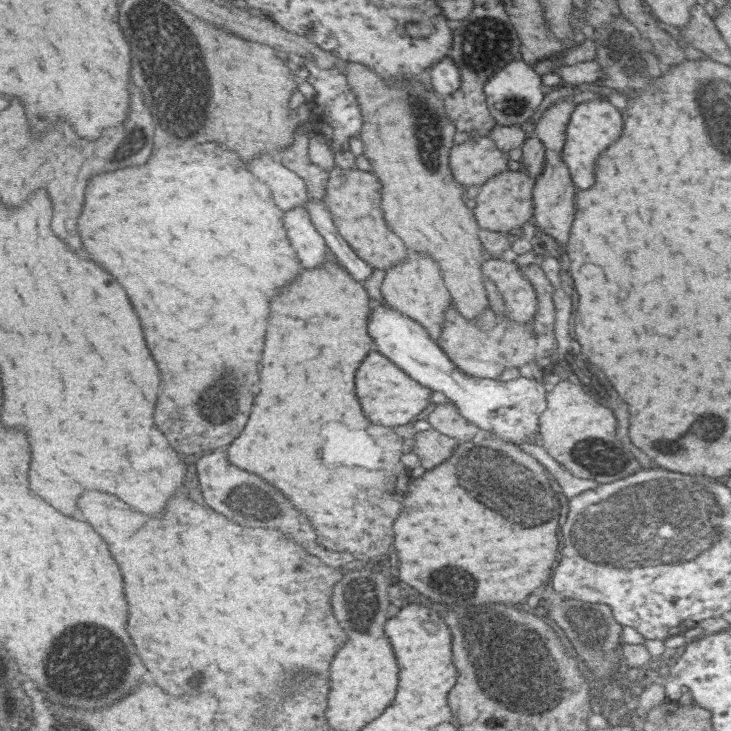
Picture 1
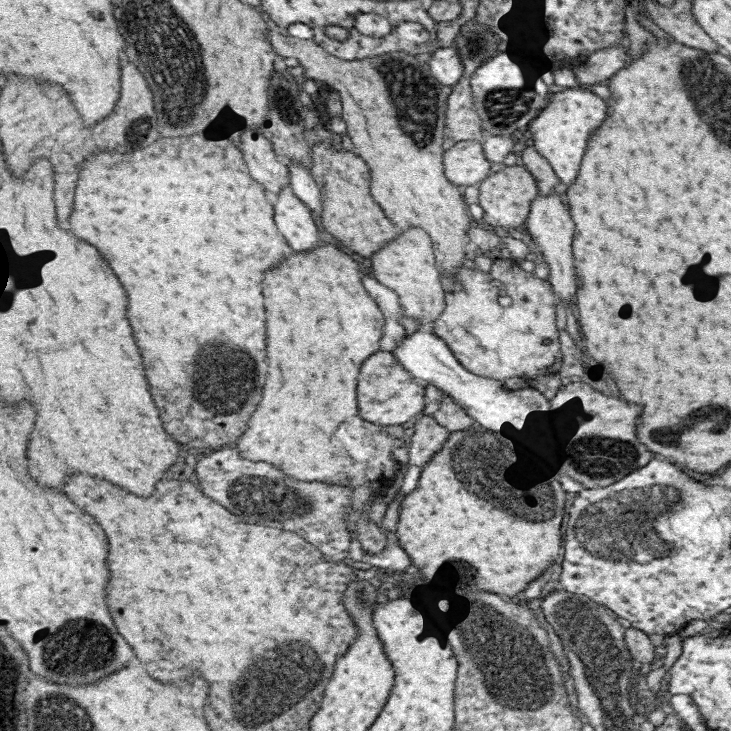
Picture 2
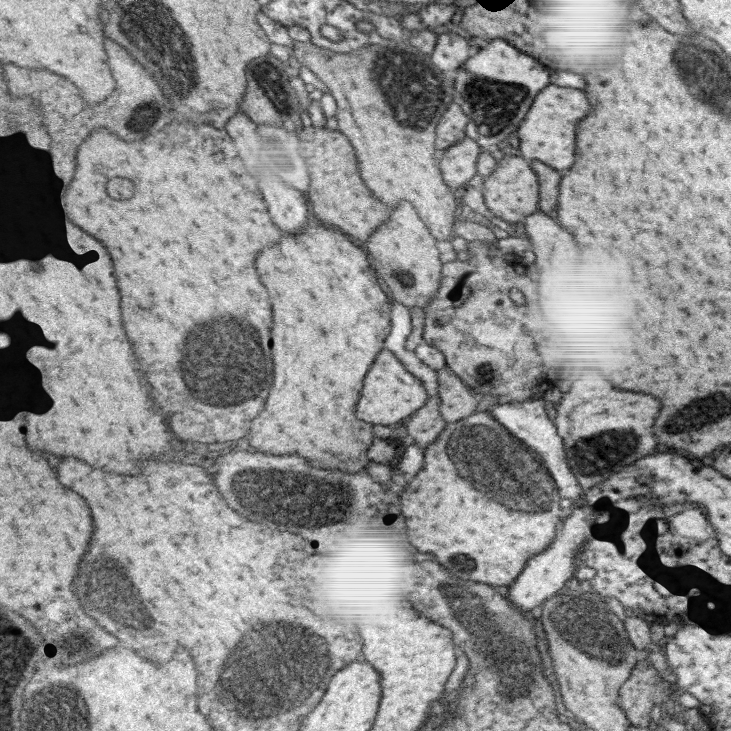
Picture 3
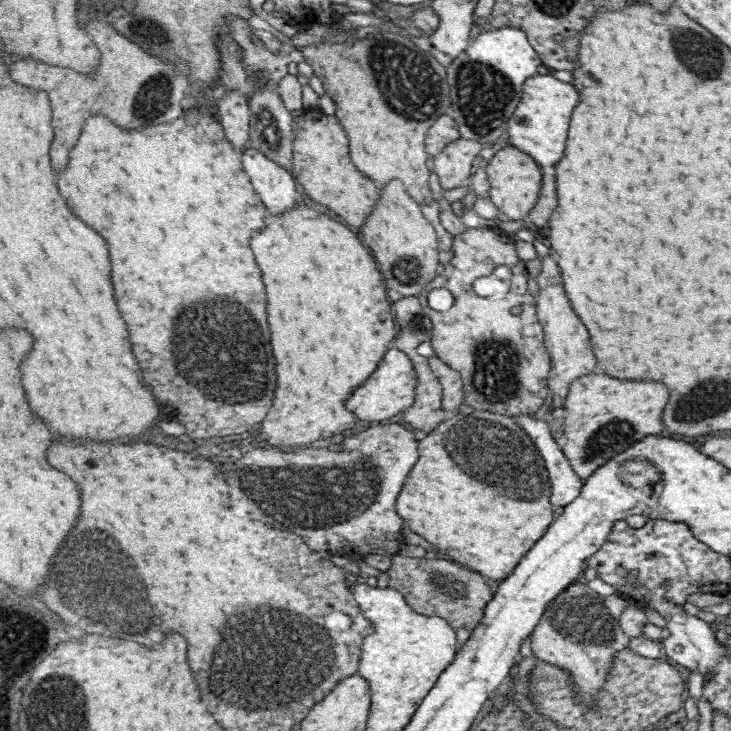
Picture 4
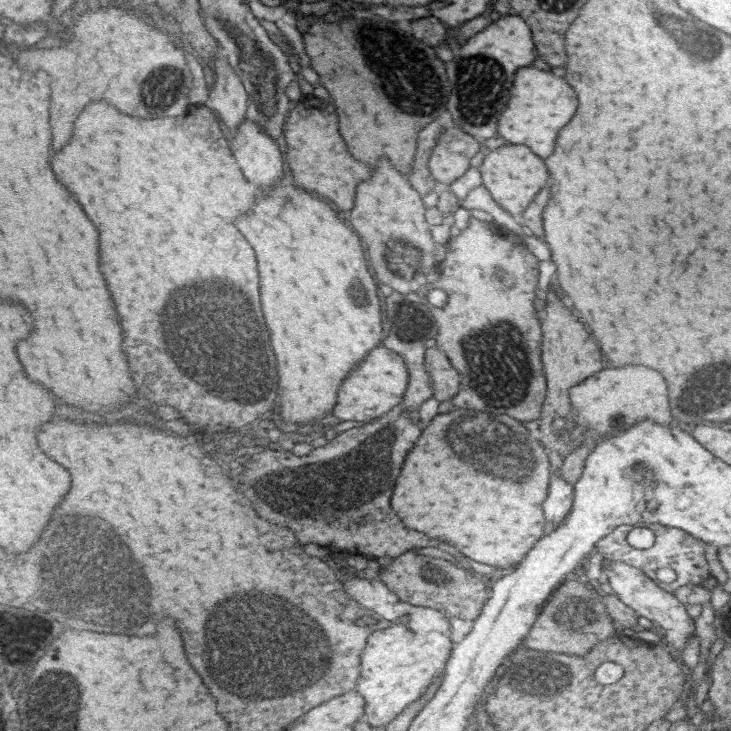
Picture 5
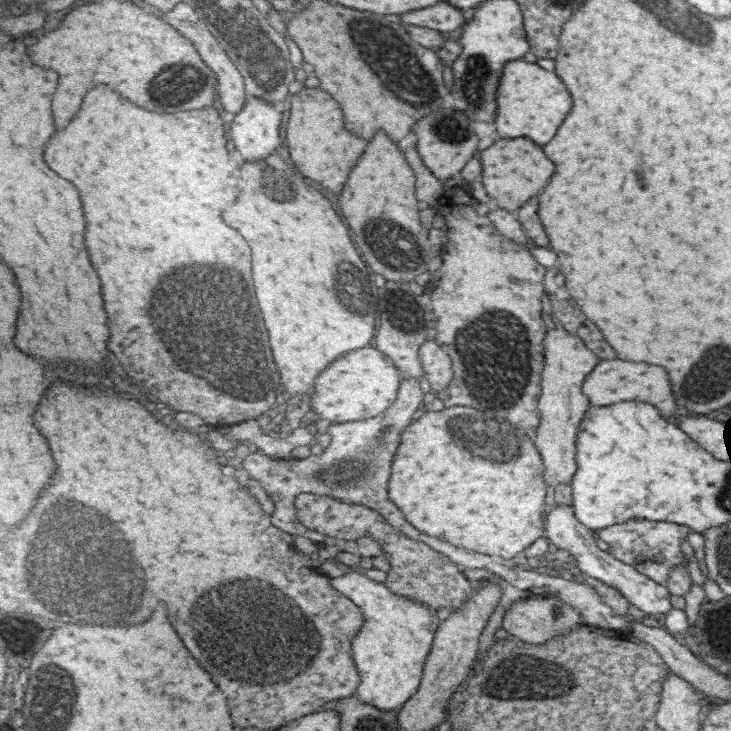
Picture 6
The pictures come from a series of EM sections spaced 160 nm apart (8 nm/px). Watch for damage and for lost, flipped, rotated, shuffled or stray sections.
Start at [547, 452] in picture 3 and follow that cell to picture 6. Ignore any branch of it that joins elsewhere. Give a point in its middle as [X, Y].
[563, 529]

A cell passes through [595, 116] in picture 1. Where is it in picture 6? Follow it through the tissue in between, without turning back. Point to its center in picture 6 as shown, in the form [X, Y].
[534, 103]

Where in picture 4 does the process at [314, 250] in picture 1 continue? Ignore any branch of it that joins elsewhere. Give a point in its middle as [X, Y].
[279, 190]

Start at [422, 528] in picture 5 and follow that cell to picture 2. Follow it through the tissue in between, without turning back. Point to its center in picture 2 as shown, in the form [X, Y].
[488, 513]

